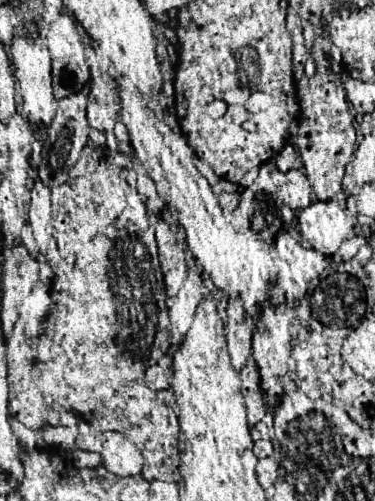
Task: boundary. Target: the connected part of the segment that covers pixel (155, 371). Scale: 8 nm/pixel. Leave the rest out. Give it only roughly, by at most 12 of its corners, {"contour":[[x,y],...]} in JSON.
{"contour":[[170,355],[150,365],[146,385],[154,391],[170,383]]}

